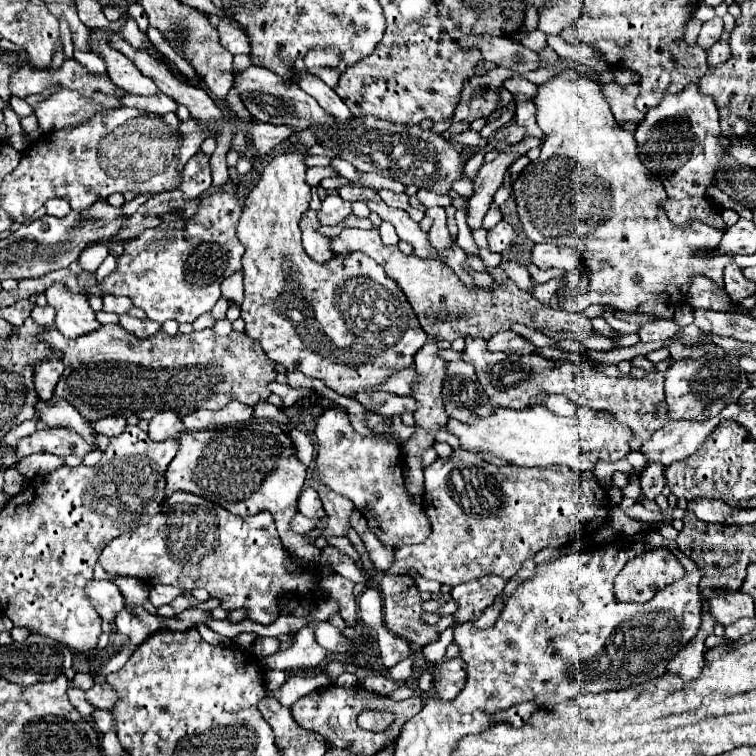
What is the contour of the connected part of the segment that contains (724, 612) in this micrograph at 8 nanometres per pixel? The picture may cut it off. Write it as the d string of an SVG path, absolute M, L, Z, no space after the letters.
M731 593L727 597L711 599L709 601L711 615L721 623L721 625L733 625L735 621L743 617L755 617L755 607L753 607L753 597L745 593Z

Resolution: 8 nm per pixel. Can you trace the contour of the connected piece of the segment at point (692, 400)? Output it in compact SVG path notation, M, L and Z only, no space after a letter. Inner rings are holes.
M705 353L699 359L673 361L665 371L665 397L671 419L697 419L705 421L715 417L723 405L737 401L749 387L747 373L739 367L739 359L729 355ZM735 391L735 395L733 395Z

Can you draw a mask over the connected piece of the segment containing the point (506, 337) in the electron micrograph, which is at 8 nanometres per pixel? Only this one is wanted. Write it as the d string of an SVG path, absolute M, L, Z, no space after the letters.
M497 333L497 335L493 335L489 341L487 341L487 345L489 345L489 349L491 351L501 351L501 349L509 349L511 345L513 345L513 335L511 333Z

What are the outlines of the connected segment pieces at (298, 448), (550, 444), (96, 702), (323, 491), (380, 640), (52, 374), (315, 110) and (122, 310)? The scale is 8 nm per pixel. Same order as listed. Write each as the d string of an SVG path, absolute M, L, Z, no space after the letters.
M291 429L287 435L289 435L291 441L293 441L295 457L309 469L309 465L311 465L311 461L313 461L313 451L315 451L315 445L313 445L311 437L305 435L305 433L301 433L301 431L297 431L297 429Z
M529 405L519 411L499 407L489 417L473 415L467 423L449 417L447 431L459 439L463 449L473 453L493 453L517 467L567 465L573 471L591 471L597 461L615 463L631 451L631 429L611 417L611 413L589 407L579 407L575 417L555 415L545 405Z
M95 683L85 693L85 697L95 709L107 709L107 711L111 711L115 707L115 701L117 701L115 689L111 689L111 685L105 685L105 683Z
M313 475L309 477L309 485L313 489L319 489L319 497L323 501L323 507L327 511L327 523L325 523L325 537L319 537L317 541L313 541L319 549L323 545L327 545L327 537L333 537L333 535L345 535L347 531L347 525L349 525L349 517L351 517L351 511L355 509L353 503L339 495L339 493L333 493L331 489L327 489L325 485L321 485Z
M385 627L377 633L377 645L379 645L379 655L381 655L381 665L387 669L395 667L399 661L403 661L411 655L409 643L403 641L401 637L395 637Z
M43 361L35 369L35 391L41 399L51 399L55 385L63 373L63 363L61 361Z
M249 67L237 75L235 87L241 95L243 105L253 115L253 119L271 125L289 125L295 131L311 129L321 147L333 151L337 157L349 161L359 173L379 173L401 181L403 185L425 187L429 191L445 195L451 191L451 183L461 175L459 151L433 129L421 129L419 125L389 123L373 115L351 117L345 123L337 121L319 103L307 95L297 83L283 81L283 77L271 73L265 67Z
M108 295L102 298L103 311L120 315L128 314L134 306L132 301L127 297Z

